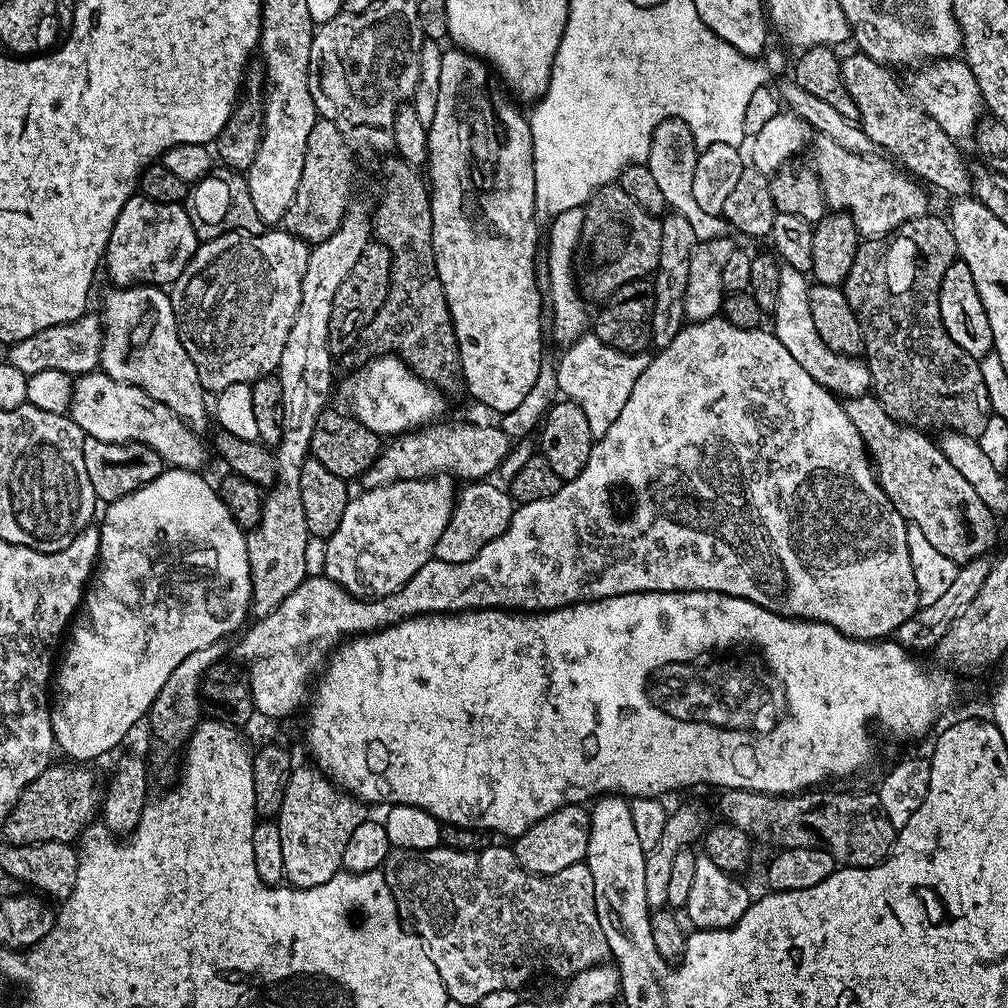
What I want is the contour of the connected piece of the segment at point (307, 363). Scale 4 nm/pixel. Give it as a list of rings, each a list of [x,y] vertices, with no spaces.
[[[352,206],[345,212],[338,230],[334,230],[328,240],[315,245],[308,253],[306,274],[302,274],[302,298],[298,302],[298,314],[294,314],[294,326],[290,326],[290,334],[286,334],[286,346],[282,346],[278,369],[282,382],[282,442],[274,446],[276,482],[263,497],[259,526],[247,533],[248,565],[252,575],[250,608],[257,617],[273,612],[282,598],[298,590],[300,583],[310,575],[310,537],[306,514],[302,514],[300,489],[302,466],[310,456],[308,447],[314,434],[314,422],[318,422],[318,414],[325,411],[327,404],[324,403],[332,392],[334,355],[328,345],[328,334],[334,298],[338,294],[338,286],[362,258],[362,252],[373,236],[373,217]]]

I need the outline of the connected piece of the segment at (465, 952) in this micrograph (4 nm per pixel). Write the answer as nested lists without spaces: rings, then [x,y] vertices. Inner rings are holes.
[[[485,846],[478,852],[459,852],[453,848],[431,848],[430,850],[402,850],[392,848],[384,859],[382,871],[390,890],[396,899],[396,907],[400,915],[414,929],[417,936],[424,942],[424,947],[432,955],[434,966],[438,966],[438,978],[442,978],[447,999],[456,1004],[472,1004],[479,1006],[486,994],[496,990],[523,989],[523,984],[535,972],[549,972],[552,976],[571,978],[579,972],[593,968],[609,955],[606,934],[602,934],[602,926],[598,922],[598,914],[594,906],[594,878],[590,878],[587,863],[581,862],[574,866],[566,866],[566,870],[558,870],[553,876],[536,876],[521,866],[516,860],[516,853],[511,847],[491,848]]]

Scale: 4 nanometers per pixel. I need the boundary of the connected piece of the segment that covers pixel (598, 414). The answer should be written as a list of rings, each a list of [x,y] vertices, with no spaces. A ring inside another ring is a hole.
[[[585,334],[563,349],[564,357],[556,364],[556,387],[567,399],[582,406],[582,414],[586,414],[586,422],[590,422],[590,434],[599,438],[618,418],[622,406],[626,406],[626,398],[630,398],[630,390],[634,390],[634,382],[646,370],[650,359],[647,351],[623,352],[606,346],[595,334]]]

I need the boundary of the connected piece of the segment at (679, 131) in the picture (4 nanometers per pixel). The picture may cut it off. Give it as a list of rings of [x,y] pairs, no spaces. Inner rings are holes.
[[[673,118],[663,120],[654,130],[646,163],[650,174],[654,174],[654,182],[662,190],[665,205],[670,206],[672,212],[682,214],[690,222],[698,240],[702,241],[725,235],[730,225],[723,215],[706,214],[706,210],[702,210],[702,206],[698,206],[698,201],[694,198],[694,166],[699,157],[700,152],[694,134],[690,134],[690,126]]]

